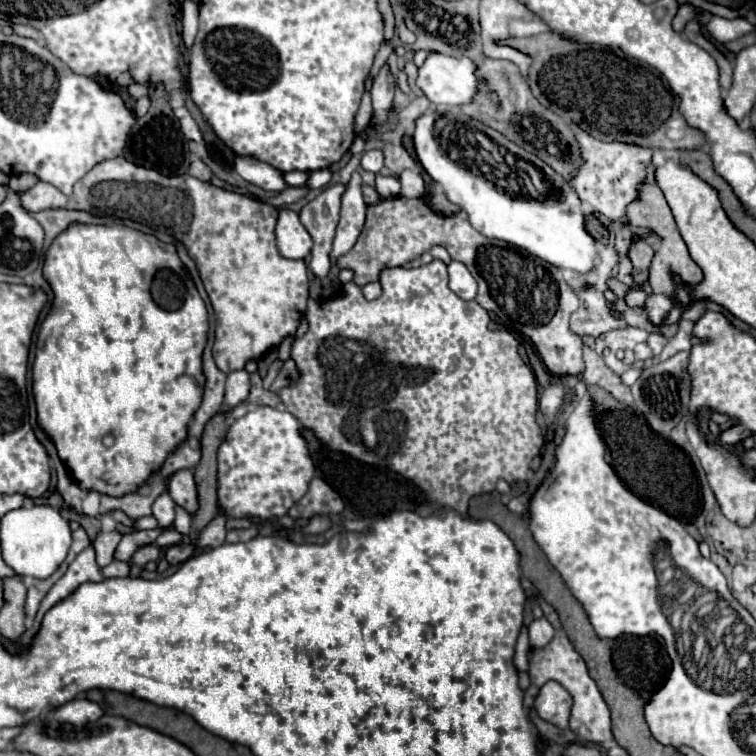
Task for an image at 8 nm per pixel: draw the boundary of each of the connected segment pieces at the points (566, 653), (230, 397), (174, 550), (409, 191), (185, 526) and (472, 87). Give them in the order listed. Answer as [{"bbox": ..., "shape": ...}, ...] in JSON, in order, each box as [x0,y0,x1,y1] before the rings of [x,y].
[{"bbox":[524,635,612,743],"shape":[[[566,635],[562,637],[554,637],[548,645],[540,647],[540,649],[530,649],[528,653],[528,675],[530,675],[530,687],[524,691],[524,705],[530,707],[534,703],[534,697],[538,695],[538,689],[546,683],[546,681],[558,681],[562,683],[570,695],[574,697],[574,705],[572,705],[572,715],[570,715],[570,729],[584,741],[590,743],[604,743],[604,741],[612,741],[612,721],[610,721],[610,711],[608,705],[604,703],[602,693],[598,691],[594,679],[588,675],[586,663],[582,659],[582,655],[572,647],[570,639]]]},{"bbox":[224,369,250,413],"shape":[[[244,369],[228,373],[226,395],[224,395],[224,411],[230,413],[232,407],[236,407],[240,401],[248,399],[248,391],[250,391],[250,381],[248,381],[248,373]]]},{"bbox":[164,545,194,565],"shape":[[[174,545],[174,547],[166,549],[164,557],[166,557],[166,561],[170,565],[180,565],[180,563],[184,563],[192,555],[192,551],[194,551],[192,545]]]},{"bbox":[400,171,424,197],"shape":[[[404,171],[404,173],[400,173],[400,181],[402,181],[404,197],[424,197],[424,181],[418,173]]]},{"bbox":[174,507,190,535],"shape":[[[176,507],[176,519],[174,519],[174,527],[176,527],[176,531],[180,531],[182,535],[188,535],[188,531],[190,531],[190,519],[186,517],[186,513],[184,513],[184,509],[180,509],[180,507]]]},{"bbox":[416,53,476,105],"shape":[[[428,53],[424,65],[418,69],[416,85],[436,105],[468,103],[476,91],[474,61],[450,57],[442,53]]]}]

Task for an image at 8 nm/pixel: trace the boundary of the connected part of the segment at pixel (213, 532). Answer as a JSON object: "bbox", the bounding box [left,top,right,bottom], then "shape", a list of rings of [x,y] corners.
{"bbox":[198,511,226,547],"shape":[[[220,511],[218,517],[200,533],[198,537],[198,545],[200,547],[220,547],[224,543],[224,537],[226,537],[226,529],[224,529],[224,523],[226,523],[226,517],[224,513]]]}

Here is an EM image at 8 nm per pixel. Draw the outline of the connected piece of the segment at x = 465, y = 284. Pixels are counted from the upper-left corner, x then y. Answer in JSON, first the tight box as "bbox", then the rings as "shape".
{"bbox":[448,261,476,301],"shape":[[[450,261],[448,263],[448,275],[450,275],[450,281],[448,281],[448,287],[464,301],[470,301],[476,297],[476,281],[474,277],[470,275],[470,271],[460,263],[460,261]]]}

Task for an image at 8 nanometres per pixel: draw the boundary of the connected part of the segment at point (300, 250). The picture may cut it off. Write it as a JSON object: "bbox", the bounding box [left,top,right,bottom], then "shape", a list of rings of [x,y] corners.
{"bbox":[276,209,312,259],"shape":[[[280,209],[276,225],[278,251],[288,259],[304,259],[312,249],[312,237],[300,223],[298,213],[290,209]]]}

